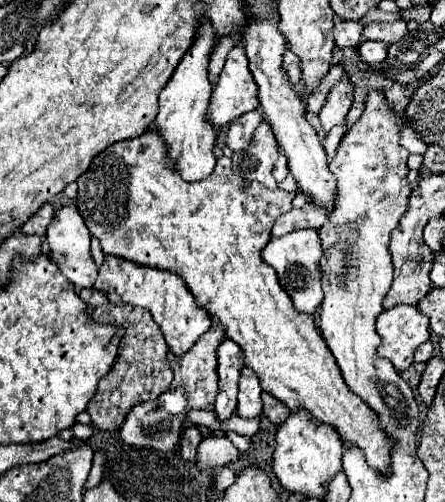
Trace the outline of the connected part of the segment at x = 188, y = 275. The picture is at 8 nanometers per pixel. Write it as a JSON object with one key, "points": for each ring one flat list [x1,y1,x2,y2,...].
{"points":[[147,129,135,139,113,143,101,151,89,169,77,179,77,185,79,213,85,219,91,235,101,241,105,255,117,255,139,265,159,267,181,275,189,291,195,295,197,305,207,309,211,317,219,319,227,337,243,349,245,365,259,375,263,391,269,391,291,411,307,409,315,419,333,425,339,431,343,443,359,445,365,451,367,463,373,469,387,473,389,451,393,443,381,431,377,415,347,389,335,357,329,353,327,343,315,327,313,315,297,313,293,309,289,295,277,281,275,269,271,269,261,259,261,251,271,239,271,227,279,215,291,209,295,193,267,189,257,181,243,181,235,177,231,171,231,159,227,157,219,159,211,177,195,183,183,181,183,177,179,177,179,173,167,165,167,149,155,129]]}

